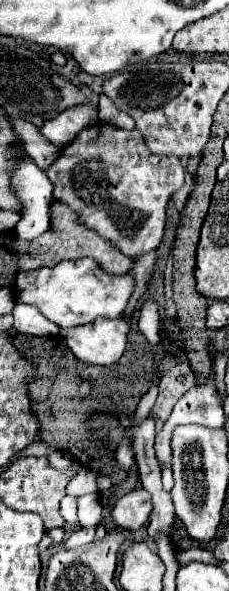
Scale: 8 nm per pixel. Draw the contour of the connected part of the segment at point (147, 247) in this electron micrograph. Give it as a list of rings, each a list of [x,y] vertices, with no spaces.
[[[107,123],[91,125],[85,131],[81,131],[73,143],[61,149],[59,157],[55,159],[55,163],[49,165],[45,173],[49,175],[55,187],[53,199],[73,209],[87,229],[111,241],[113,247],[117,247],[123,255],[131,259],[141,257],[159,247],[163,239],[167,201],[183,185],[183,165],[177,157],[157,157],[149,153],[141,133],[137,133],[135,129],[117,129]]]

